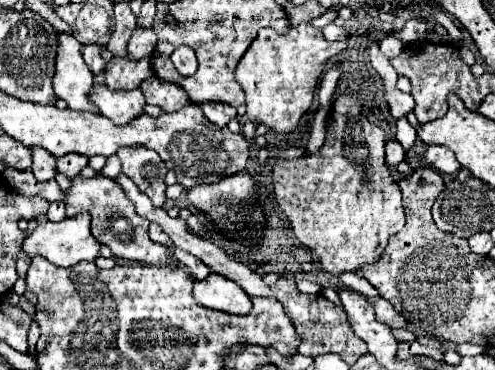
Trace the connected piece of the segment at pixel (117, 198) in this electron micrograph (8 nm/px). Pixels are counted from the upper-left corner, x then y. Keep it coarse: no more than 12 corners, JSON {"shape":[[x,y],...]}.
{"shape":[[72,178],[66,216],[90,212],[114,258],[172,264],[114,178]]}

